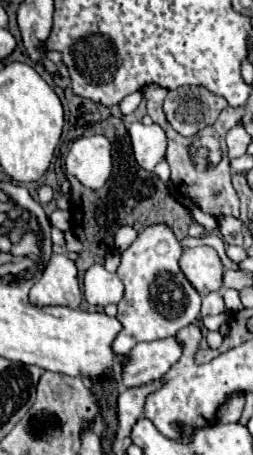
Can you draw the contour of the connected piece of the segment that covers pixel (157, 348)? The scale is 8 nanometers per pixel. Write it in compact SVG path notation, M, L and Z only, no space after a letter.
M176 337L156 339L152 343L138 343L122 367L122 381L128 387L146 385L160 379L182 355L182 343Z

